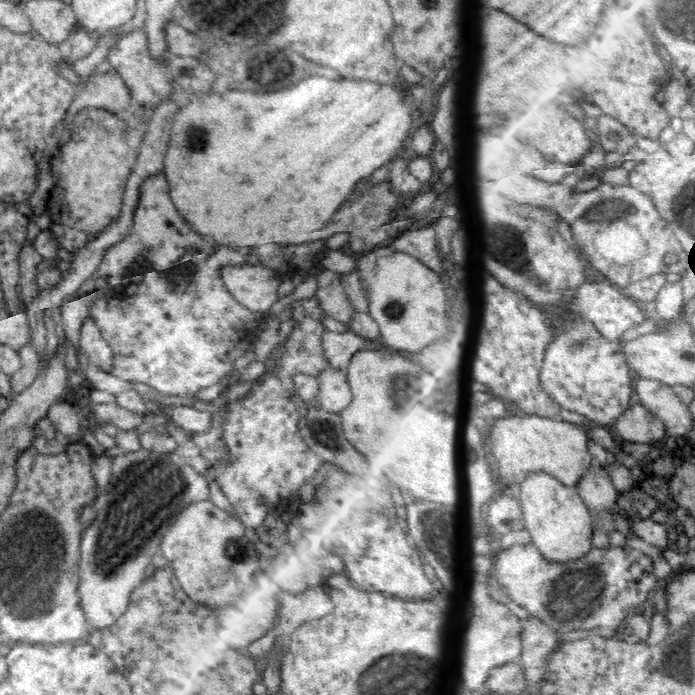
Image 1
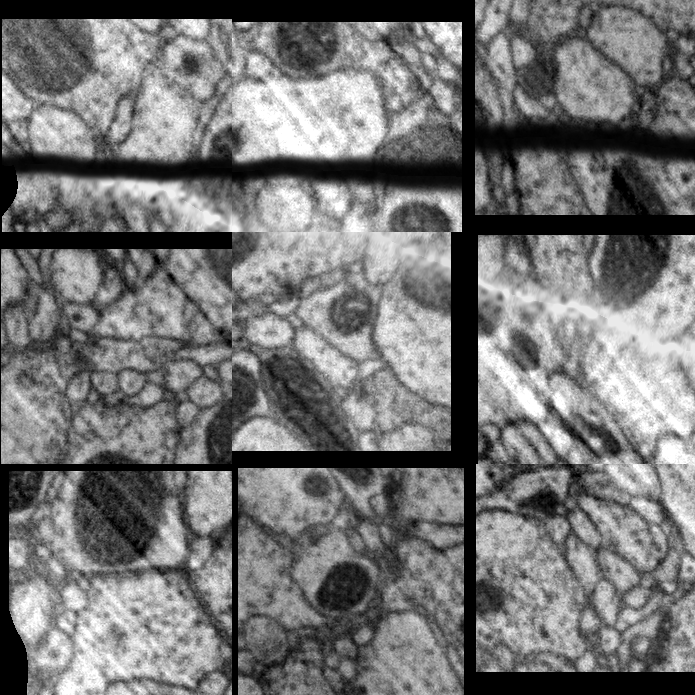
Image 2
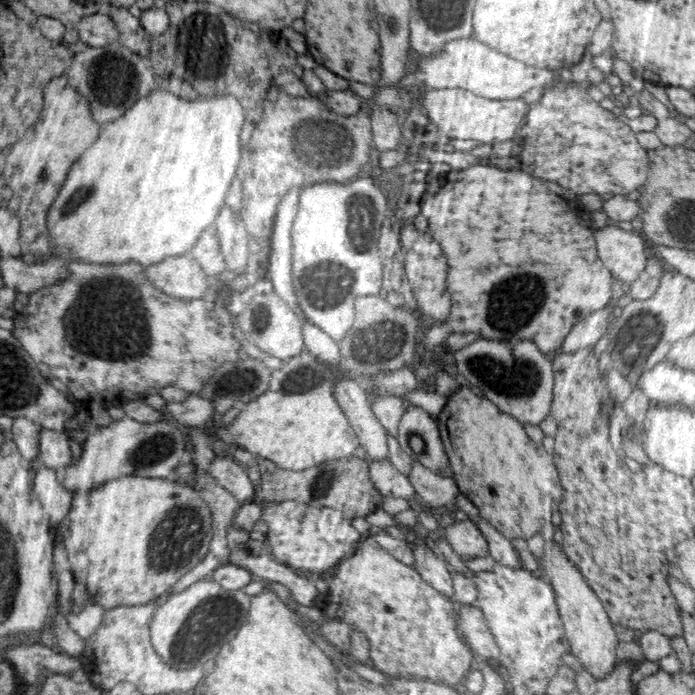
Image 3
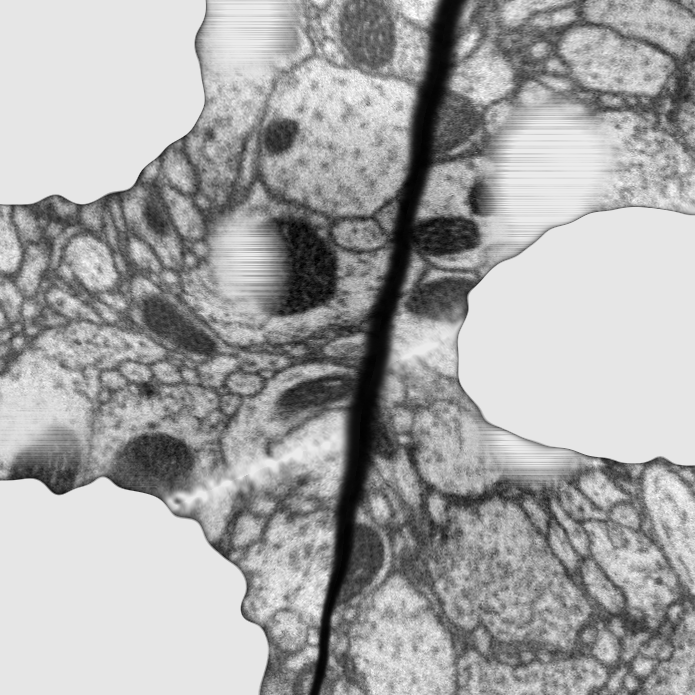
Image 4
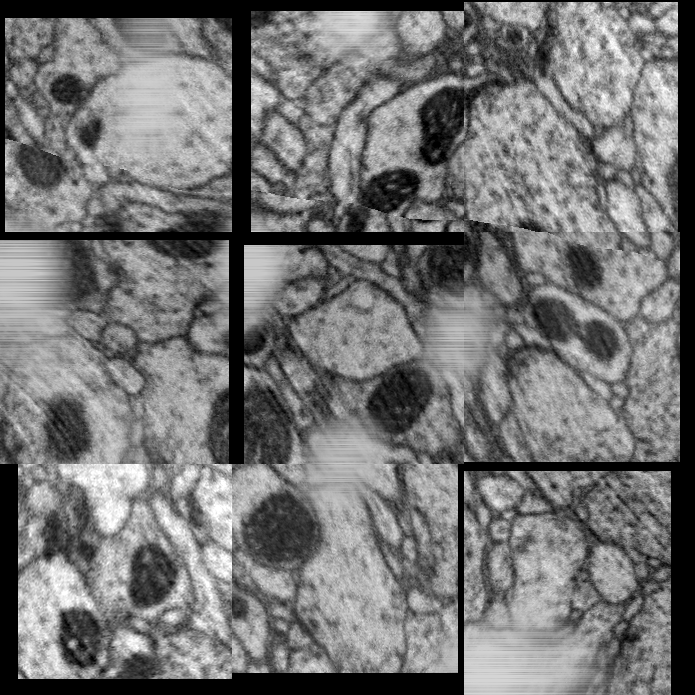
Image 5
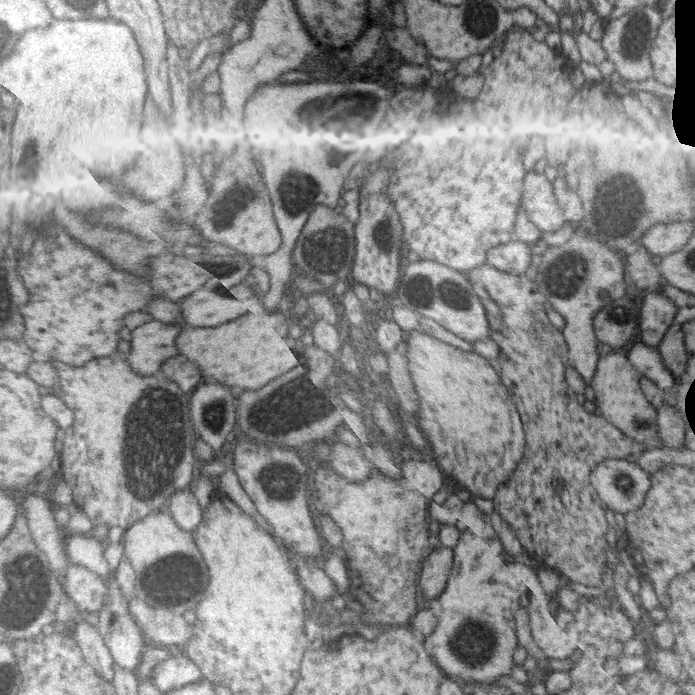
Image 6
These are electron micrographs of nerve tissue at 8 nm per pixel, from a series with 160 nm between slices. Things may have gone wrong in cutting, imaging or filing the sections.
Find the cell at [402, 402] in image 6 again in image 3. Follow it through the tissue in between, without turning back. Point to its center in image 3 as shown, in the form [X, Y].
[503, 552]

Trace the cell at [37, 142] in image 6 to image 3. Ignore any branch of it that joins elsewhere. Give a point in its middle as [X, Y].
[151, 180]

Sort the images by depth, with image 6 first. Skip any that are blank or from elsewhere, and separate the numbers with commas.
6, 5, 3, 4, 2, 1

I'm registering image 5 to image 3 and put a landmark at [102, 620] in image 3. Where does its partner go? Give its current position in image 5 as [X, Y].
[205, 473]

